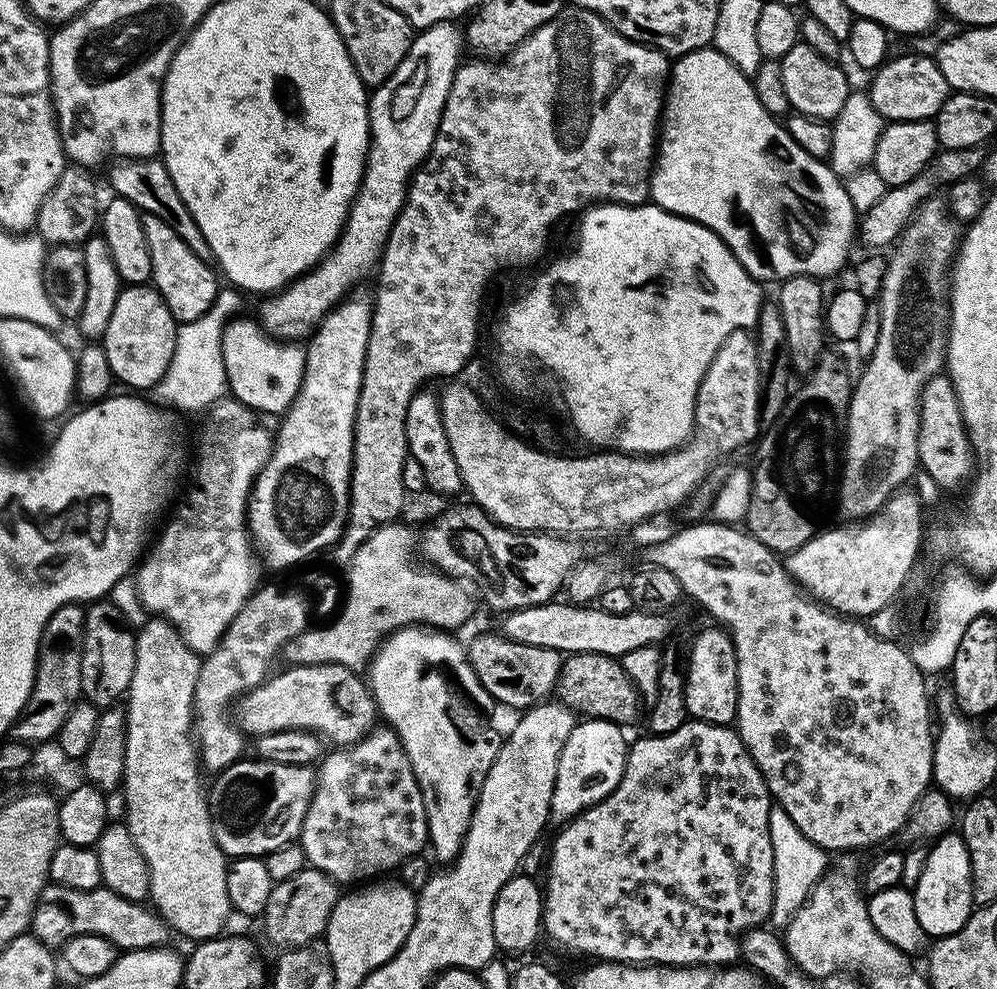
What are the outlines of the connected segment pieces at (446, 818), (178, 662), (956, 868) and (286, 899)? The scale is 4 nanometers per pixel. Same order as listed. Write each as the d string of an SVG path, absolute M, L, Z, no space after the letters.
M427 626L398 628L392 635L386 636L381 640L380 647L377 648L375 656L372 657L366 669L366 683L372 693L373 700L376 702L379 715L382 717L383 723L392 727L398 734L398 738L406 750L406 758L410 758L410 766L418 778L418 786L422 790L422 798L424 799L426 814L428 815L428 844L430 848L436 851L437 858L441 860L441 865L444 866L451 864L462 848L462 842L466 838L468 827L472 821L472 815L476 809L478 790L482 786L490 766L494 766L494 758L498 754L502 743L502 732L499 732L491 724L492 708L494 709L492 696L486 690L486 686L482 686L482 682L478 682L478 674L474 674L474 666L470 666L465 645L463 643L459 644L452 636L455 635L439 628L429 628Z
M148 618L143 626L136 632L136 661L134 662L134 678L130 682L126 693L126 762L124 763L124 779L122 781L122 793L124 792L124 804L128 807L128 817L126 823L138 850L142 850L142 858L146 858L146 866L150 874L150 900L155 911L159 912L167 922L169 929L173 933L181 932L184 936L189 936L192 942L201 940L213 940L215 936L221 935L225 931L224 923L228 916L233 915L232 903L226 890L226 878L228 877L229 861L226 859L224 851L216 844L216 839L212 833L212 823L208 813L208 798L206 795L206 784L200 781L202 765L198 755L198 744L194 739L194 694L196 693L196 683L198 682L198 670L200 669L201 657L178 634L178 630L170 621L163 618Z
M949 830L945 832L928 848L926 866L922 866L922 878L918 878L916 887L911 889L911 894L914 898L914 914L918 914L918 923L922 926L922 930L926 930L928 937L949 936L962 930L962 926L974 911L974 905L972 902L970 854L966 850L966 842L960 837L959 831Z
M311 866L304 867L290 878L275 881L262 913L269 938L281 944L279 947L284 950L301 948L303 944L319 941L325 935L330 914L334 913L335 904L341 895L336 881Z

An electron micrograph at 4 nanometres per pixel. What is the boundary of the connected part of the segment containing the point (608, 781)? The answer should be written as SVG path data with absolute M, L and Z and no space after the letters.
M596 717L581 719L576 724L559 752L549 812L553 825L566 824L578 813L605 800L617 788L625 772L625 758L630 747L623 732L621 725Z

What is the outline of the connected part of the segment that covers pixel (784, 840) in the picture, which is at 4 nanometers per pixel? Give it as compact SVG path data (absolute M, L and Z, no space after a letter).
M774 806L770 810L770 846L774 846L774 902L772 903L772 914L770 917L773 925L786 926L794 918L798 909L808 901L808 896L814 890L814 886L829 871L829 853L819 848L798 826L786 810Z

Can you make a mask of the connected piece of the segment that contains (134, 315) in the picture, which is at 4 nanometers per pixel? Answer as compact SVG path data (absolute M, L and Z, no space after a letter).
M133 284L121 287L114 302L114 314L102 337L102 345L109 369L117 381L129 384L129 389L146 388L152 390L166 374L174 356L176 329L178 325L170 314L170 306L154 286Z

